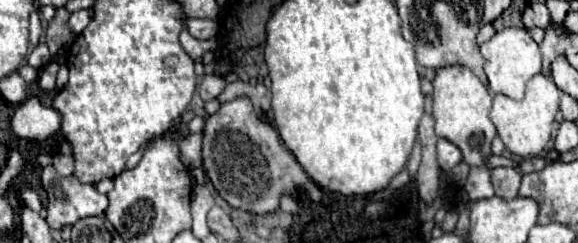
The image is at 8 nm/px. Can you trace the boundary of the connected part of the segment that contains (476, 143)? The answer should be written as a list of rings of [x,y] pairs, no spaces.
[[[462,65],[440,67],[436,71],[432,85],[434,85],[432,115],[436,119],[436,135],[452,141],[454,145],[460,145],[460,151],[464,153],[464,161],[470,165],[470,175],[464,185],[468,197],[474,201],[484,197],[494,197],[490,169],[486,167],[486,161],[490,157],[490,143],[496,137],[496,127],[488,117],[492,105],[492,95],[488,93],[488,87],[482,85],[480,79]]]

